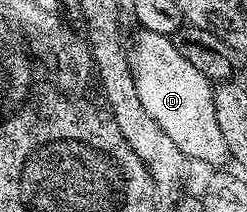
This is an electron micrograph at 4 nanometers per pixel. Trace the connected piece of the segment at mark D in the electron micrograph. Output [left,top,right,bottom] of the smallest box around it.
[129,29,229,168]

